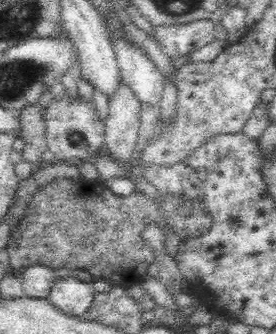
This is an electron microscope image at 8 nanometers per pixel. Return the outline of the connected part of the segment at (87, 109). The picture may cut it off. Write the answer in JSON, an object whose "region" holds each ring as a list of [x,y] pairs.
{"region":[[[65,92],[62,99],[51,98],[45,108],[43,120],[46,126],[45,140],[55,160],[79,163],[104,150],[105,123],[100,120],[98,112],[94,109],[94,100],[85,102],[78,95],[77,99],[70,101]]]}

